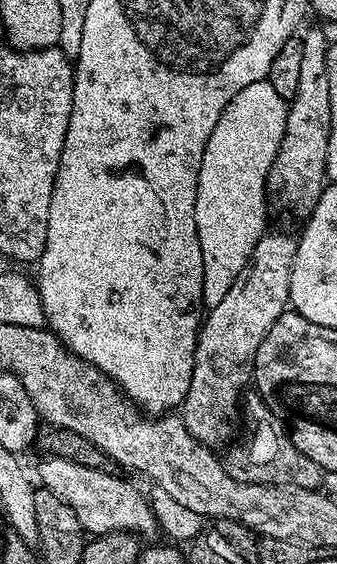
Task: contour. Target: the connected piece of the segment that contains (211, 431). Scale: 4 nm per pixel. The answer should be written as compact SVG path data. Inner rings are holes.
M268 230L253 245L253 253L241 269L233 289L216 307L206 312L195 339L193 377L189 391L180 403L179 416L189 433L199 443L215 445L233 433L235 406L243 389L254 378L257 349L273 321L288 310L291 297L291 270L297 257L299 240L287 231Z

